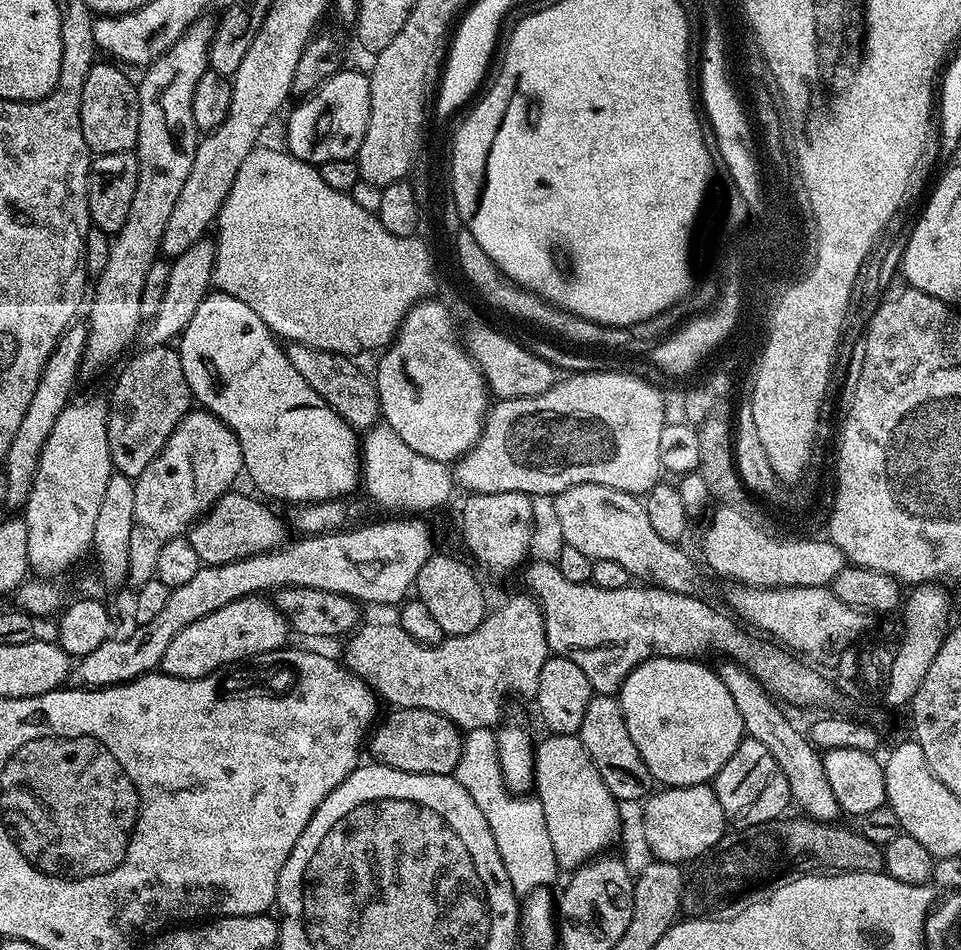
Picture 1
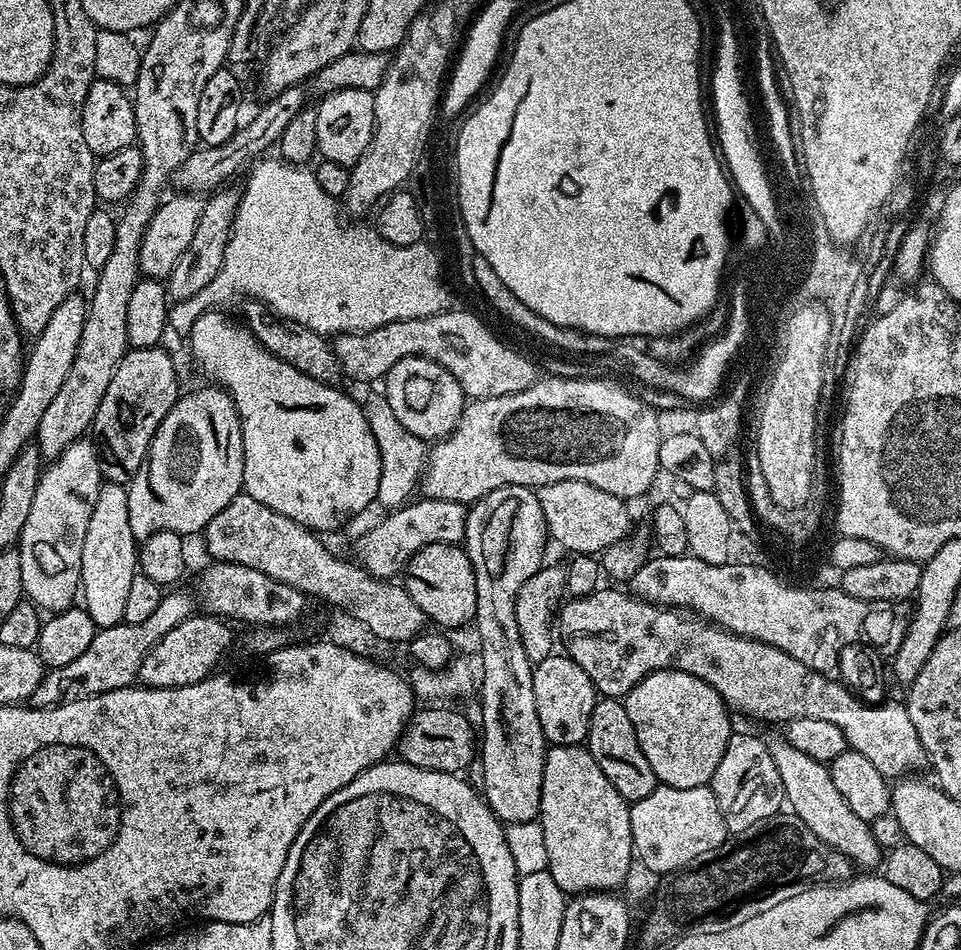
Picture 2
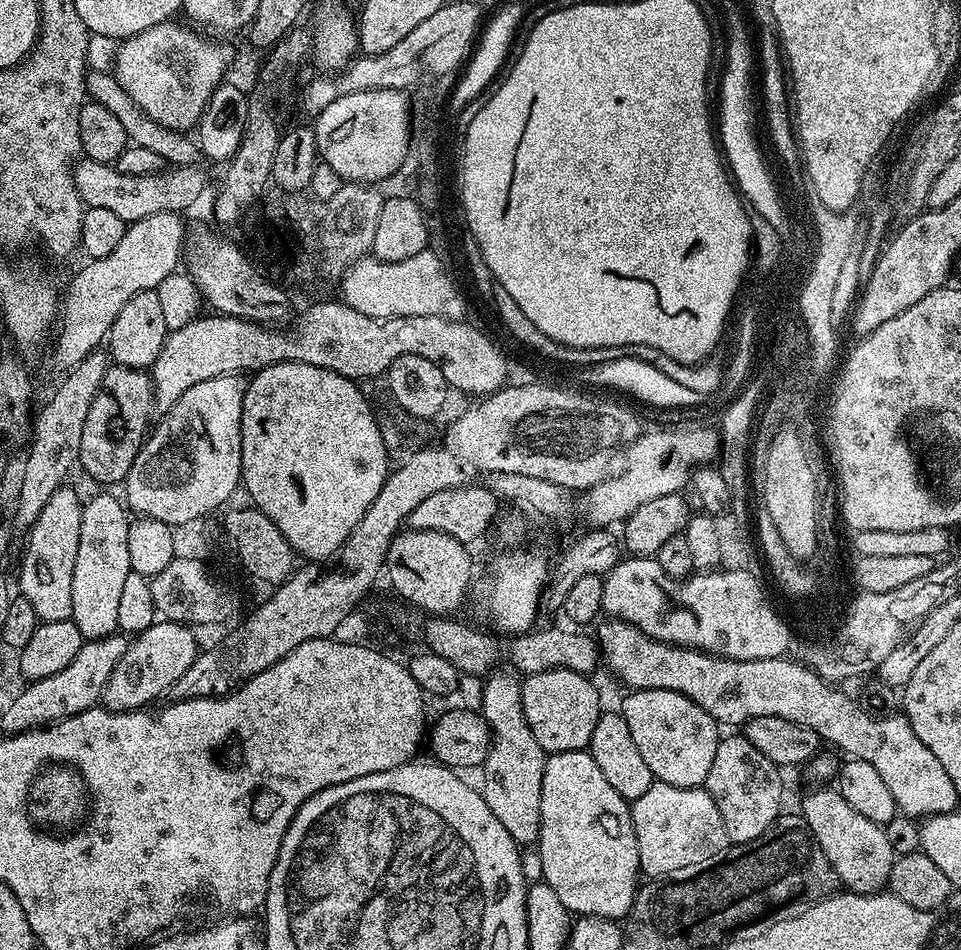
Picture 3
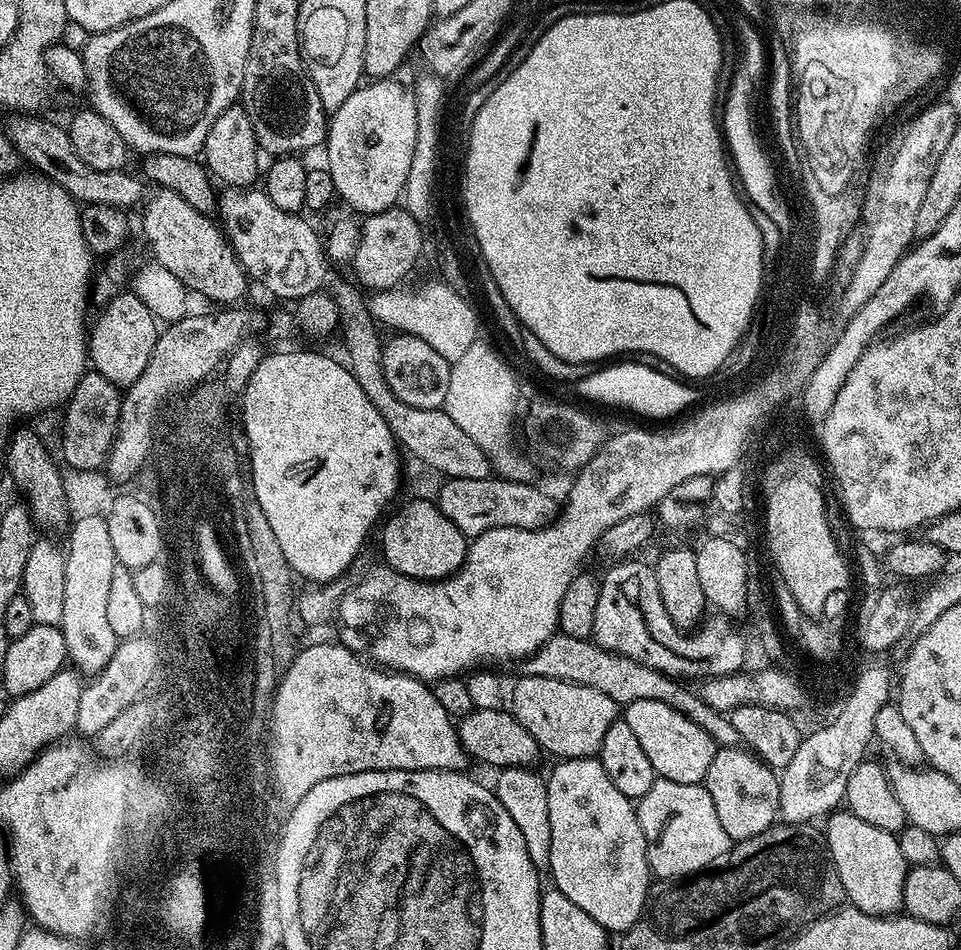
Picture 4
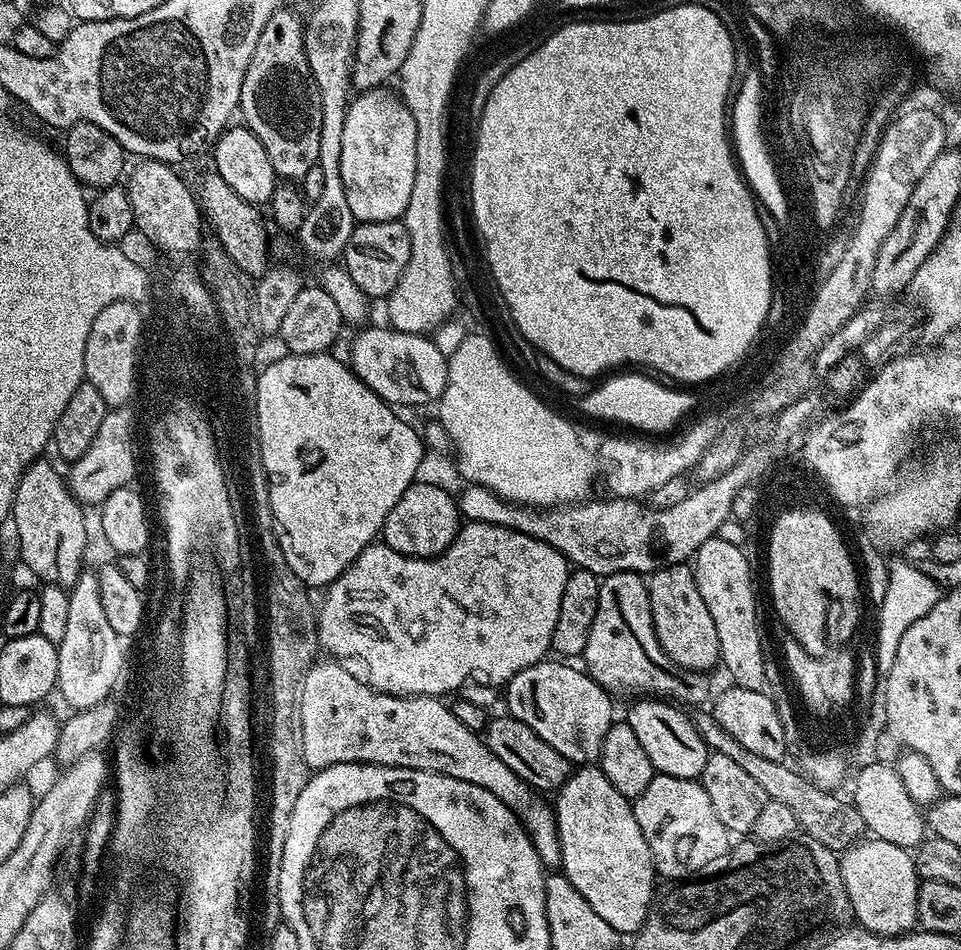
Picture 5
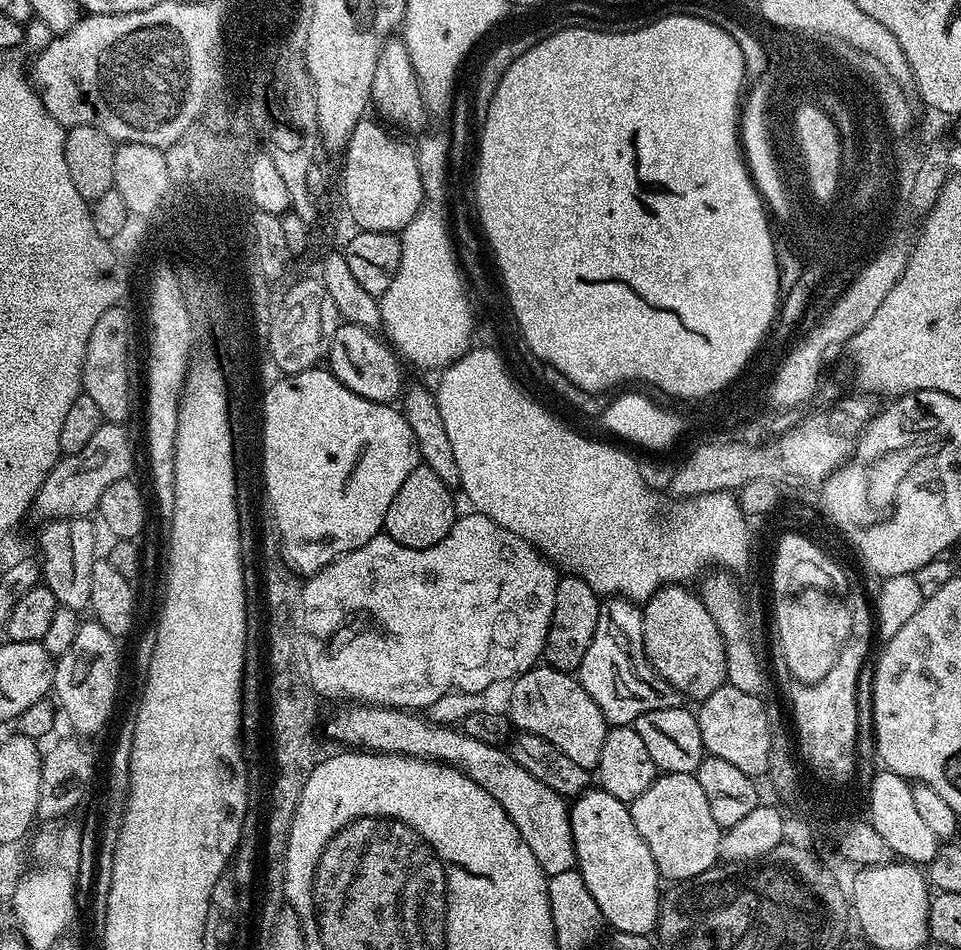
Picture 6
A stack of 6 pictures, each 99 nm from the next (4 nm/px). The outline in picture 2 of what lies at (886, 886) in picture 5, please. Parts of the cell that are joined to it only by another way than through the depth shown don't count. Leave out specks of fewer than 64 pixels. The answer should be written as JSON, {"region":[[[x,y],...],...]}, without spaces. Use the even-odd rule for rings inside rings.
{"region":[[[783,738],[769,739],[767,745],[770,758],[774,758],[774,766],[778,766],[784,798],[791,815],[802,818],[802,822],[806,822],[806,826],[810,826],[810,830],[822,838],[822,842],[846,854],[846,858],[850,858],[857,869],[875,869],[872,867],[881,863],[882,850],[878,842],[874,842],[872,825],[869,821],[858,818],[858,814],[846,806],[842,794],[838,794],[838,789],[834,786],[834,778],[830,778],[828,765],[810,758],[810,754],[802,754],[802,750],[794,750],[794,746],[787,744]]]}

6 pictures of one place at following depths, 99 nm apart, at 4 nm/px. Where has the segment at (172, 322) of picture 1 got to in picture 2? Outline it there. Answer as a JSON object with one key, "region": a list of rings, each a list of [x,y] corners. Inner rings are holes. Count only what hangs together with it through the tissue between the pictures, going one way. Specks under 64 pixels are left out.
{"region":[[[224,186],[204,200],[202,218],[198,218],[194,238],[190,241],[190,246],[186,246],[182,258],[178,258],[178,266],[174,266],[174,270],[166,278],[169,301],[183,302],[194,298],[198,294],[198,290],[202,290],[206,286],[210,286],[210,282],[214,282],[214,278],[222,270],[226,246],[234,226],[236,208],[240,204],[240,195],[241,193],[237,189],[236,191],[232,189],[232,186]]]}

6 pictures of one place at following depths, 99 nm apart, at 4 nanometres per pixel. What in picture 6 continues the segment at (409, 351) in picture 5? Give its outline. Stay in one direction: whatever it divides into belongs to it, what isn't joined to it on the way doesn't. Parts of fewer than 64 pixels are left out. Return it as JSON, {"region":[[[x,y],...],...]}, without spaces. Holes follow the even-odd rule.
{"region":[[[347,322],[341,323],[328,347],[326,364],[330,371],[336,375],[338,382],[342,382],[354,394],[358,394],[375,404],[392,404],[401,399],[402,393],[406,388],[404,372],[400,369],[402,360],[387,339],[381,338],[379,335],[376,337],[376,335],[377,333],[371,328],[363,328],[357,324],[349,324]]]}

